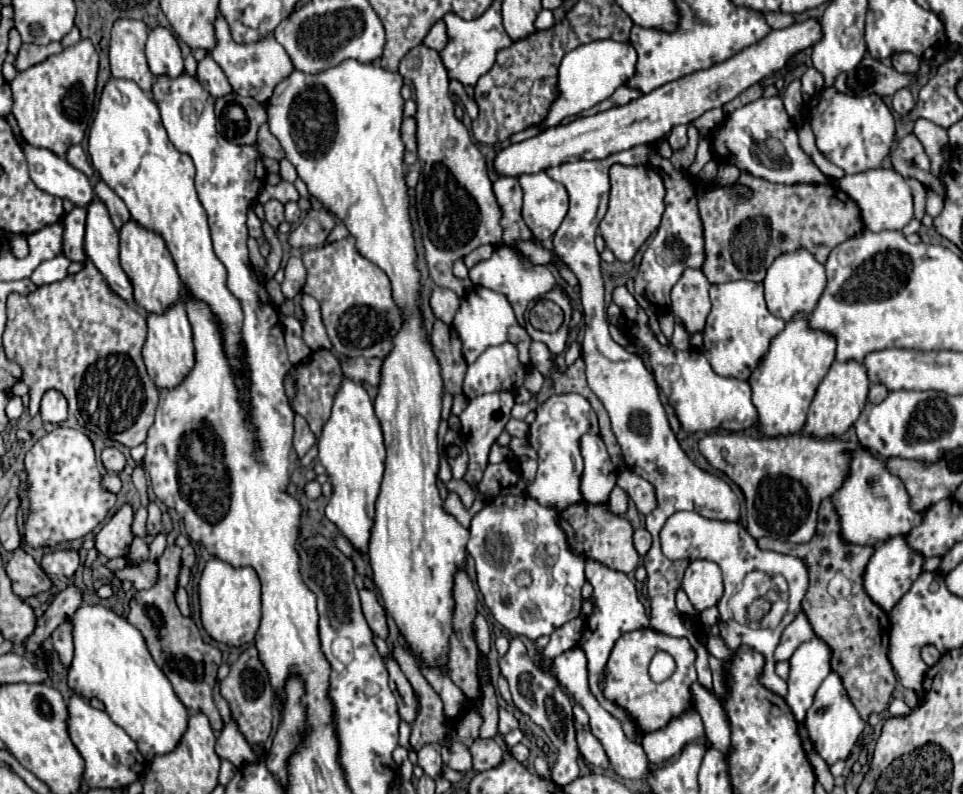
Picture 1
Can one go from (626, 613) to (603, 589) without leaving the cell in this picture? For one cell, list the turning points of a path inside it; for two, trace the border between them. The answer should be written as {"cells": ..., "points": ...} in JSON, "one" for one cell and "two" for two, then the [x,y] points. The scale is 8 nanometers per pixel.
{"cells":"one","points":[[615,601]]}

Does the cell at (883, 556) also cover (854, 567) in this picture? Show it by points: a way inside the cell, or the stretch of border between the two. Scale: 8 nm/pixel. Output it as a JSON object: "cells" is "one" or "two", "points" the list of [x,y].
{"cells":"two","points":[[874,547],[874,552],[863,574],[863,586],[868,597],[876,605],[884,609],[884,611],[889,612]]}

